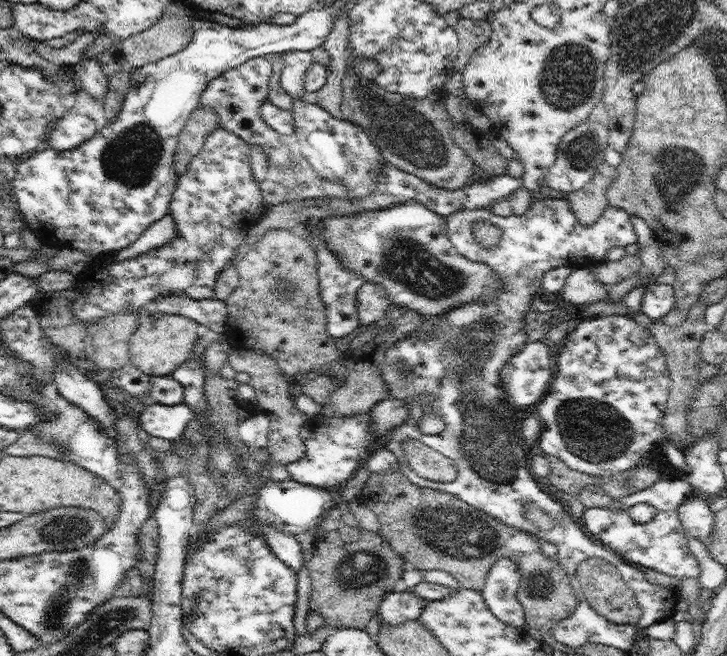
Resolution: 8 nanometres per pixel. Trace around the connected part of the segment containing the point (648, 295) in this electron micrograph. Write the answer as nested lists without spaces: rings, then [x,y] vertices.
[[[650,283],[642,296],[641,311],[650,319],[662,319],[675,305],[673,285]]]

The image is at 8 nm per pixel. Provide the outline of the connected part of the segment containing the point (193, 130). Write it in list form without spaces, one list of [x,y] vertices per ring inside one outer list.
[[[199,105],[190,114],[186,126],[180,132],[178,148],[174,155],[177,177],[188,168],[188,163],[202,150],[208,135],[218,128],[220,128],[220,121],[212,107]]]

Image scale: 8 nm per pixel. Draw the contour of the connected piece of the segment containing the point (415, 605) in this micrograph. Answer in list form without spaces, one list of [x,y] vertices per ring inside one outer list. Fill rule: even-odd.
[[[401,588],[386,595],[378,608],[380,622],[390,625],[400,625],[404,622],[416,621],[424,608],[428,606],[428,600],[424,600],[409,590]]]

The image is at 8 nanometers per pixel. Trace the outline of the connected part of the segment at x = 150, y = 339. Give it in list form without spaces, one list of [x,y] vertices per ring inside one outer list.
[[[140,308],[138,311],[139,325],[129,342],[130,361],[136,368],[150,376],[165,376],[172,374],[187,360],[196,357],[193,356],[199,340],[196,328],[200,324],[195,320],[178,314],[164,314],[160,318],[154,318],[146,310]]]

